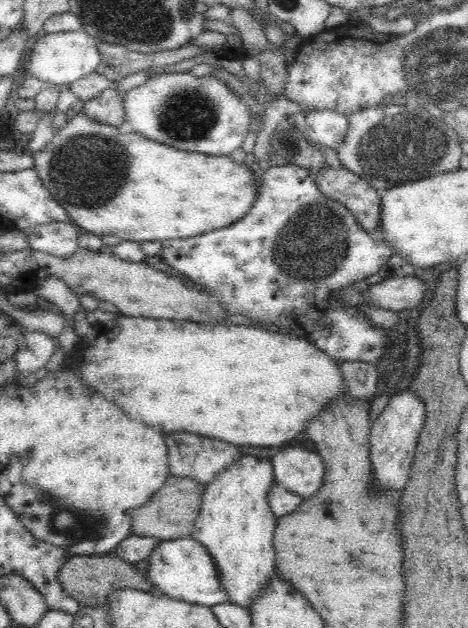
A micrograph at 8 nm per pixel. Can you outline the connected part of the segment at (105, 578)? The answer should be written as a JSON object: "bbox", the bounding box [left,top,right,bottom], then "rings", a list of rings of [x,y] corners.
{"bbox":[58,552,159,607],"rings":[[[113,552],[103,556],[71,556],[66,559],[65,564],[58,572],[59,584],[63,592],[69,595],[69,598],[75,599],[82,607],[103,607],[108,601],[111,591],[117,591],[121,588],[131,588],[143,590],[154,594],[159,594],[157,588],[151,585],[148,575],[139,573],[131,563],[126,563],[117,558]]]}

